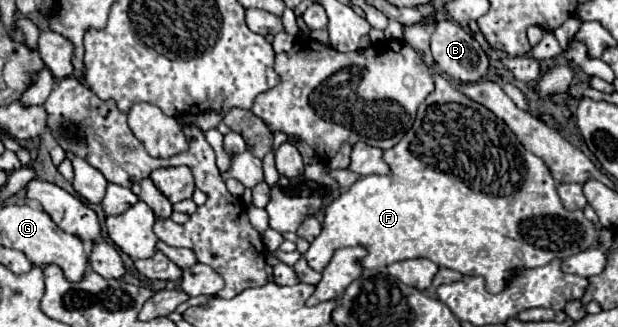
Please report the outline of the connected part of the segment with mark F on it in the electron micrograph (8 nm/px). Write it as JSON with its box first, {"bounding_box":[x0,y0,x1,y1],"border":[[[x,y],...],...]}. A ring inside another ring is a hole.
{"bounding_box":[305,72,599,294],"border":[[[433,72],[433,80],[435,80],[435,90],[425,98],[425,102],[419,106],[417,110],[417,118],[415,124],[409,128],[409,132],[401,138],[401,142],[389,150],[383,152],[383,160],[391,166],[391,176],[363,176],[361,180],[357,180],[347,192],[343,192],[335,202],[331,202],[325,210],[323,210],[323,230],[321,234],[311,242],[311,248],[307,250],[305,258],[309,262],[309,266],[317,272],[321,272],[335,250],[339,248],[347,248],[347,246],[365,246],[369,250],[369,254],[361,260],[361,264],[365,268],[381,268],[381,266],[389,266],[393,262],[399,260],[407,260],[407,258],[429,258],[433,260],[437,266],[443,268],[451,268],[457,270],[461,274],[467,276],[483,276],[487,280],[487,290],[491,294],[503,292],[509,286],[509,280],[513,280],[513,276],[523,270],[523,268],[537,268],[537,266],[545,266],[549,264],[553,258],[565,260],[577,252],[585,252],[585,248],[599,248],[599,226],[593,224],[591,220],[585,218],[583,210],[567,210],[561,204],[561,198],[557,194],[557,182],[553,180],[549,168],[545,168],[545,162],[539,156],[533,156],[533,152],[529,152],[519,140],[517,136],[513,136],[513,130],[499,120],[493,112],[489,112],[485,106],[469,100],[467,96],[459,94],[441,74]]]}

